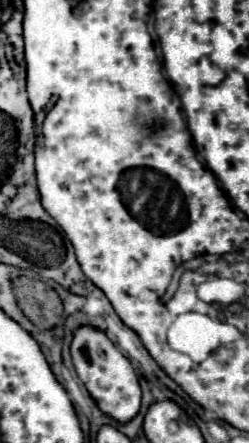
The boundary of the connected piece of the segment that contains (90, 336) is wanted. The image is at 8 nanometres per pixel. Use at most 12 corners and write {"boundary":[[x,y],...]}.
{"boundary":[[92,325],[70,343],[98,407],[126,423],[140,411],[130,361]]}

